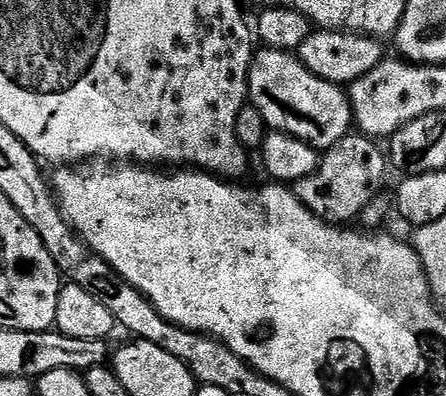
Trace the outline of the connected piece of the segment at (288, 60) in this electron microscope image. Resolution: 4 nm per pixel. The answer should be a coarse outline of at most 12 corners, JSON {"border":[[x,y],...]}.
{"border":[[256,51],[247,90],[268,129],[332,148],[350,95],[290,52]]}

